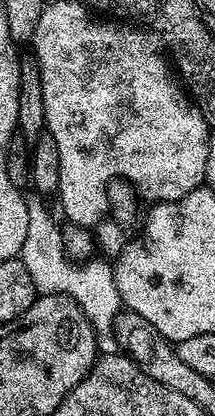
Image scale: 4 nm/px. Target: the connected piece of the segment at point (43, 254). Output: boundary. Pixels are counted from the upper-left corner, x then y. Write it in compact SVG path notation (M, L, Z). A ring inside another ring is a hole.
M39 193L25 194L27 240L23 240L23 248L19 255L23 264L27 264L31 272L31 280L35 280L35 288L42 295L65 294L74 301L84 304L83 309L91 323L95 324L96 333L101 336L112 335L117 315L123 309L123 303L113 279L113 266L110 263L93 262L94 260L86 261L84 265L74 264L65 253L65 236L62 227L57 227L56 220L49 215L48 208L41 201L43 198Z

